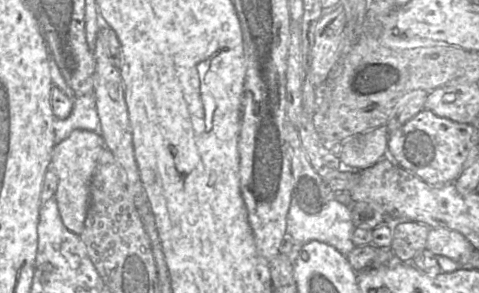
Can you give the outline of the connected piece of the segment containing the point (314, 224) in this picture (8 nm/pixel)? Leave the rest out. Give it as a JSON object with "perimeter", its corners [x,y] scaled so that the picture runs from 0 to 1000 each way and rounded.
{"perimeter":[[[612,679],[605,693],[597,812],[620,843],[662,819],[724,874],[741,843],[735,823],[739,782],[733,703],[687,683],[666,727],[643,730]]]}

